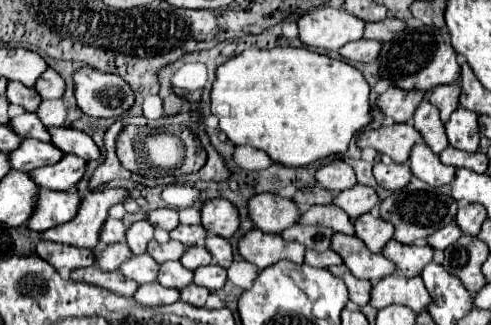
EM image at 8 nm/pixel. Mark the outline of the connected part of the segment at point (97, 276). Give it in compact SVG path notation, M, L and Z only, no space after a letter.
M97 266L77 268L77 270L71 272L71 278L79 280L79 282L91 282L95 286L107 288L107 290L123 294L123 296L133 296L139 288L139 284L135 280L125 278L119 270L117 272L105 272L105 270L99 270Z

